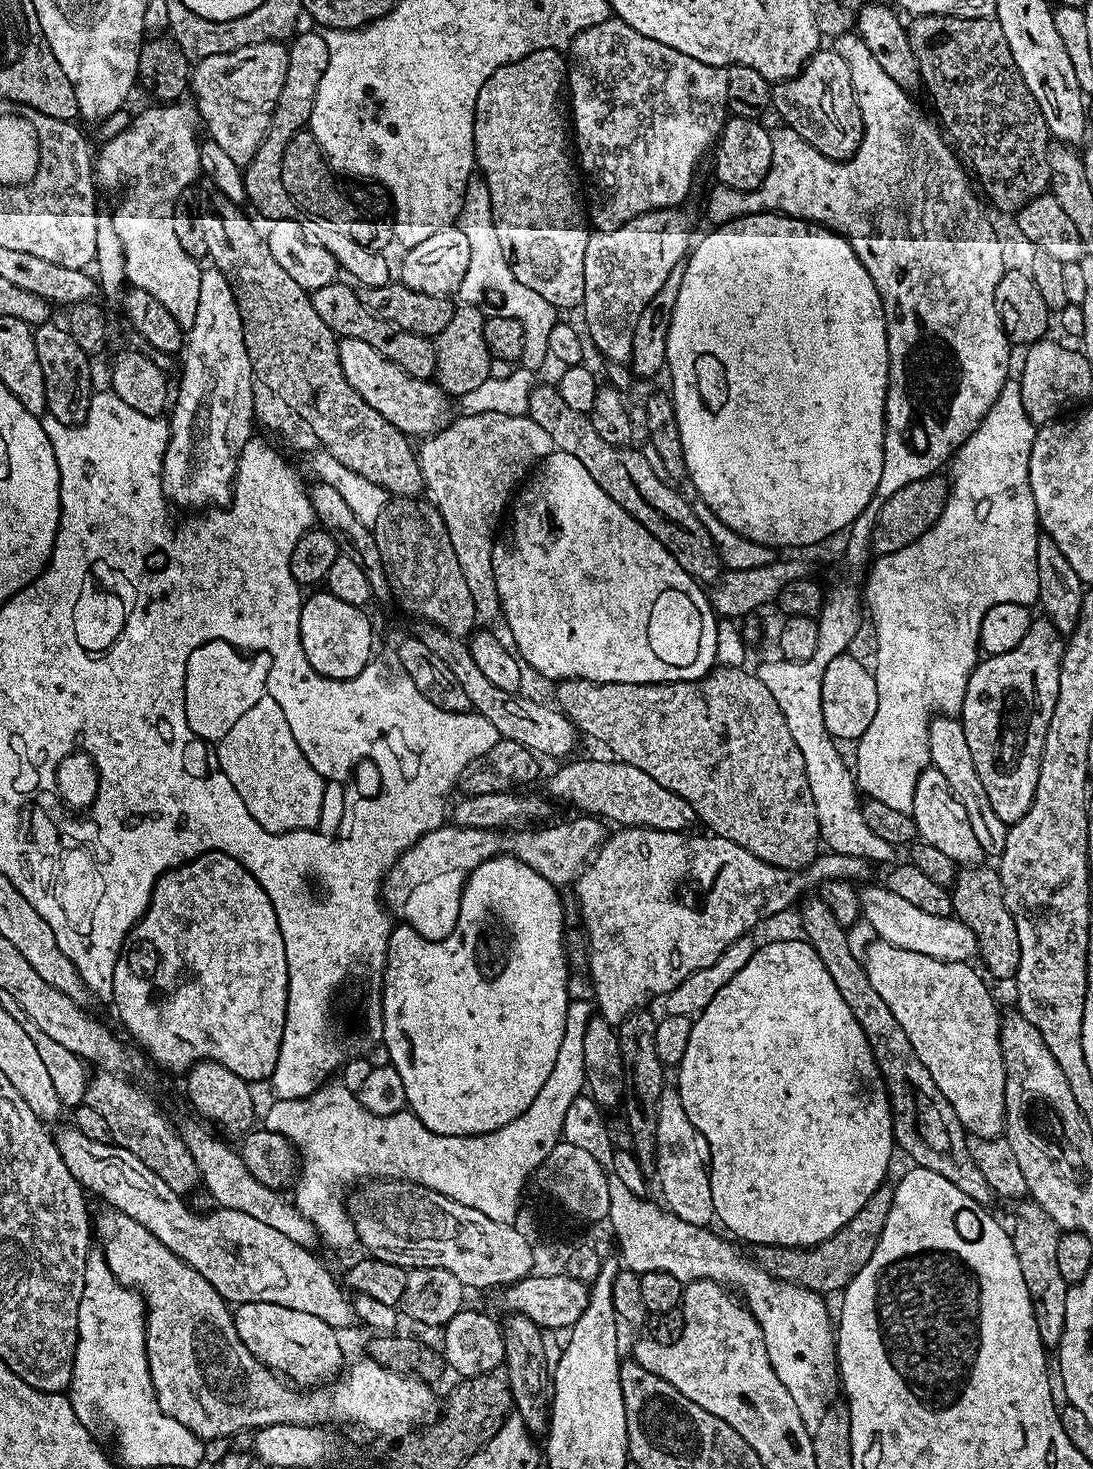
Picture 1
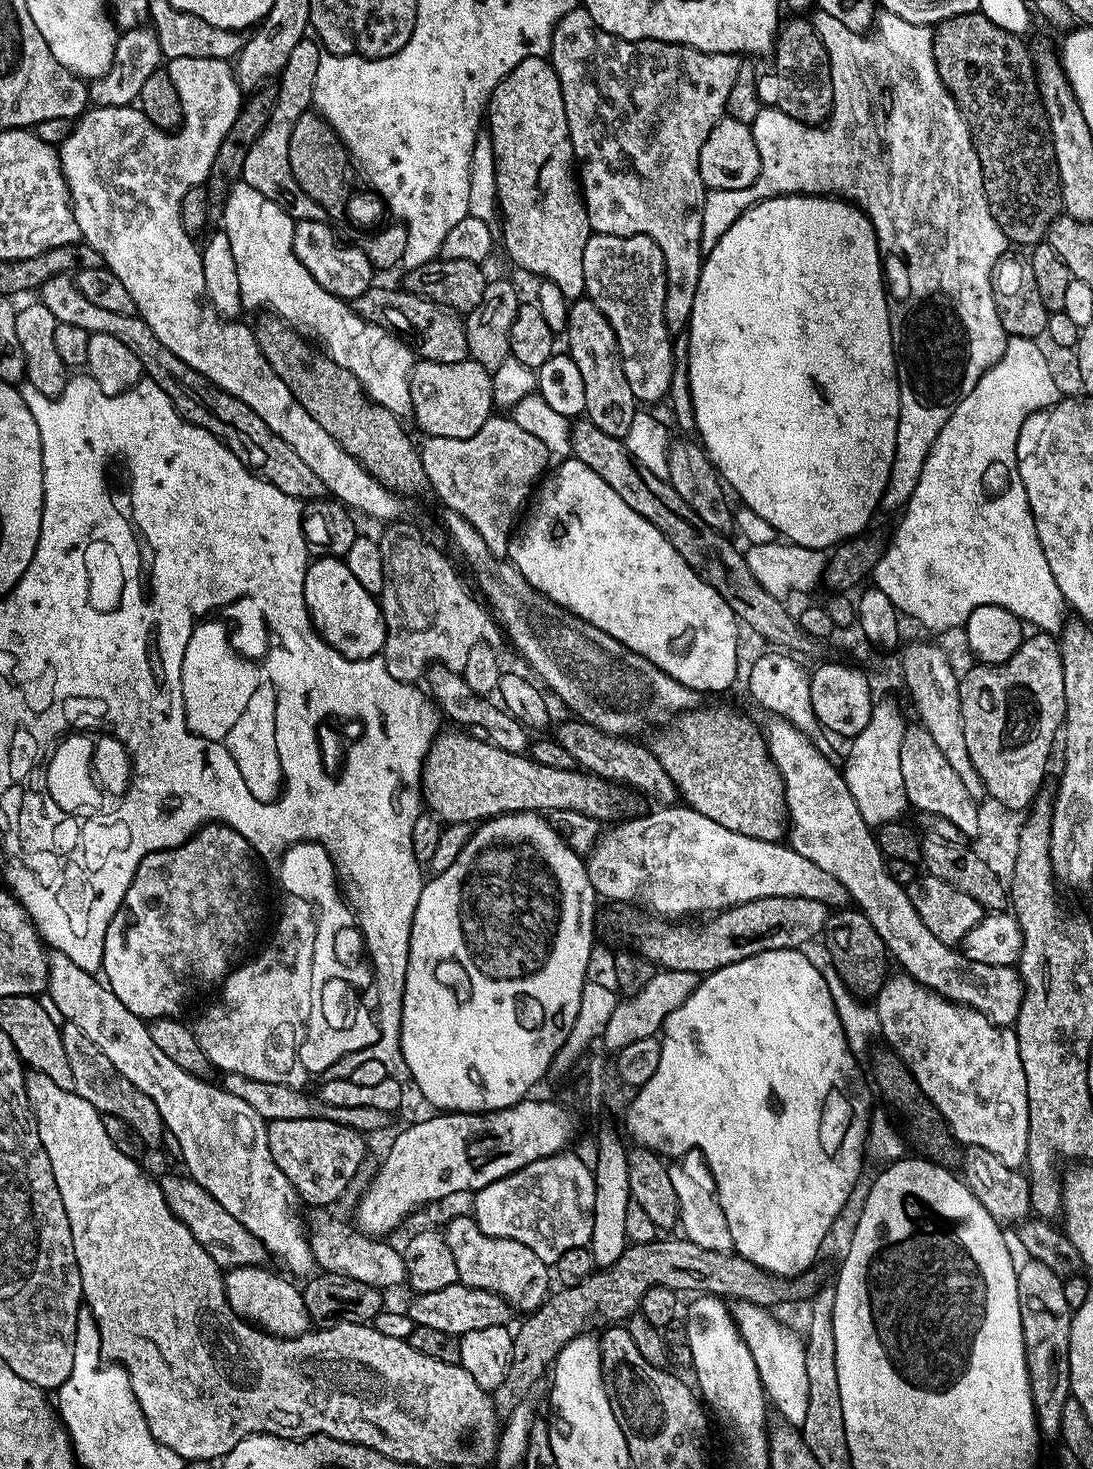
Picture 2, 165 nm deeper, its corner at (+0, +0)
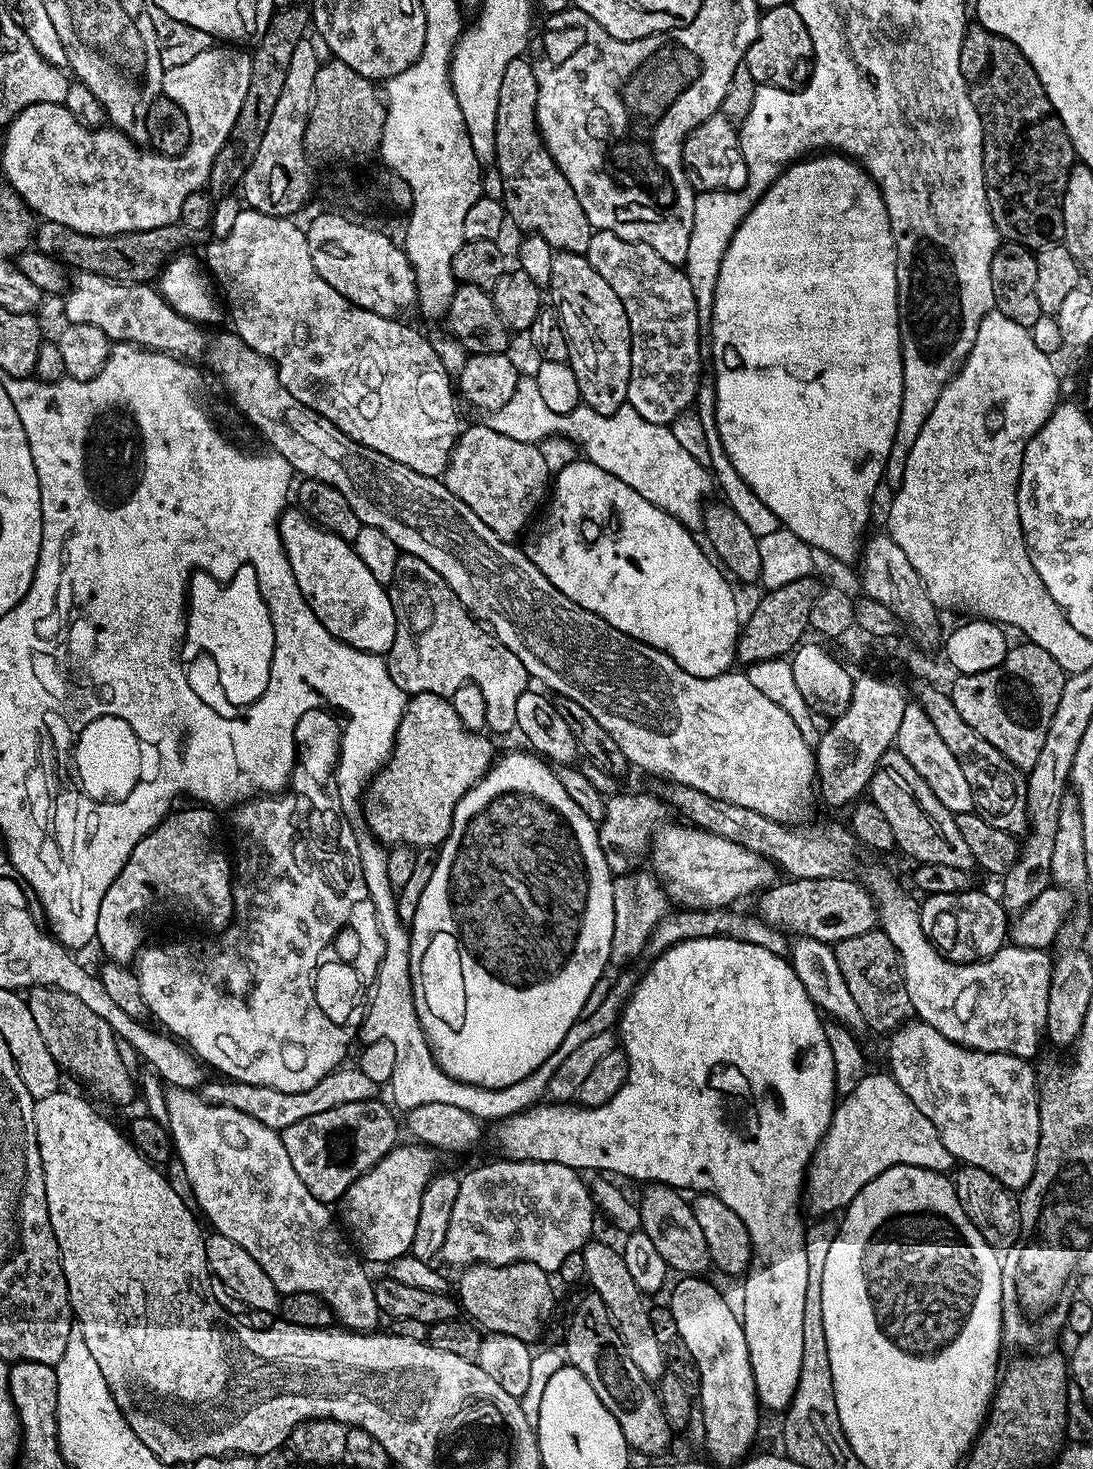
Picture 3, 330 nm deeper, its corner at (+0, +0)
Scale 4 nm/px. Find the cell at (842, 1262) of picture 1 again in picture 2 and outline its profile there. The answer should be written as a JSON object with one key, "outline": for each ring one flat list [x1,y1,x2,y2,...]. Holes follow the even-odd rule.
{"outline":[[657,1238,649,1244,629,1243,623,1254,608,1268,596,1268,584,1281,577,1285,566,1285,557,1292,551,1293,544,1303,535,1312,525,1315,520,1324,520,1329,515,1329,512,1337,512,1353,508,1363,506,1378,491,1393,492,1403,496,1405,496,1411,501,1417,508,1417,514,1410,514,1406,525,1403,528,1398,528,1391,539,1382,545,1379,546,1373,555,1365,558,1354,571,1342,575,1336,585,1335,588,1323,595,1316,601,1316,604,1322,624,1322,633,1312,640,1307,642,1294,654,1286,666,1286,672,1292,683,1294,707,1294,727,1298,729,1301,749,1300,751,1304,758,1304,762,1308,771,1309,772,1304,788,1304,791,1300,811,1301,816,1293,818,1279,815,1271,809,1270,798,1276,775,1276,750,1262,746,1258,736,1255,735,1251,715,1252,714,1250,702,1250,702,1246,694,1246,694,1242,677,1238,677,1240,663,1240]]}

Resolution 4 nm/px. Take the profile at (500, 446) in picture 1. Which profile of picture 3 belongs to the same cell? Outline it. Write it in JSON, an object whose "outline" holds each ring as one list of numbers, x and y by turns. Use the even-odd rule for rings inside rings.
{"outline":[[487,426,465,427,461,431,442,479,454,498,466,502,466,506,470,506,470,510,474,510,474,514,478,514,478,518,482,518,482,522,486,522,486,526,490,526,500,540,509,542,517,539,515,536,527,526,536,507,545,503,550,492,550,473,546,470,546,458,542,458,539,447,518,442,518,438,506,438,506,434,498,434,498,430]]}

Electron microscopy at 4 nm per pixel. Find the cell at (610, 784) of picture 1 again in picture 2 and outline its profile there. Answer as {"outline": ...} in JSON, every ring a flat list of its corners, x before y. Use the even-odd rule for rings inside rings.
{"outline":[[464,730,456,732,441,731,424,755,424,768,420,771,420,791,422,804,431,815,445,825,472,824,492,819,493,816,504,816,508,812,553,813,558,810,578,810,592,816,595,820,607,822,615,816,623,817,627,808,636,804,637,797,629,794,620,784,601,780,600,777,584,770,551,769,532,759,528,754,520,755,502,750,489,743,487,739,479,740]]}

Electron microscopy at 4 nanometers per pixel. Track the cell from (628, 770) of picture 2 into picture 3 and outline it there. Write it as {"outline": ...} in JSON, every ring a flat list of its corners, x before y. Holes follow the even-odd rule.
{"outline":[[671,782,661,783,658,795,665,805,677,808,683,819,704,832,718,834,718,838,726,838,730,842,738,842,738,846,746,846,754,854,766,858,785,877,796,879,843,877,847,868,856,860,858,841,847,827,840,824,824,824,813,832,807,832,804,826,779,824,754,810,746,810,746,806,734,806,725,800,710,798,710,794,702,794,702,790,694,790,692,786,682,786]]}

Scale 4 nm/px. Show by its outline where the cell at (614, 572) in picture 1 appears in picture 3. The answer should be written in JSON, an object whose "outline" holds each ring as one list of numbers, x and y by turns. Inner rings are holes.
{"outline":[[577,458,573,464,566,466,566,470,555,473,554,483,550,488,550,499,546,504,547,508,548,513,544,516,544,529,541,530,540,537,536,540,536,549,531,549,530,555,534,566,538,566,538,570,542,570,542,574,546,574,546,578,550,578,553,586,562,594,566,594,570,602,582,606,582,610,590,610,590,614,598,614,598,618,605,620,614,630,666,654,671,660,678,662,678,666,682,666,682,670,686,670,686,674,691,676,714,678,733,667,736,660,736,639,740,637,742,627,742,612,740,616,739,610,736,609,736,596,732,593,731,586,728,585,729,577,725,569,705,551,702,544,702,549,700,549,700,544,696,541,697,537,689,532,686,526,682,526,678,518,646,502,646,498,642,498,638,490,626,486,622,478,614,478,614,474,606,474,606,470,594,466,586,458]]}

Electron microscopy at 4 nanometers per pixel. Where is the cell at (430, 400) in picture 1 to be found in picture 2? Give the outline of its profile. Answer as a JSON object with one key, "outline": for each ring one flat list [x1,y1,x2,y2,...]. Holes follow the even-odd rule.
{"outline":[[470,358,453,364,417,359,412,365,412,375,408,377,408,398,411,415,416,415,416,424,424,431,423,435,438,438,470,438,478,434,478,430,482,430,482,426,494,412,491,380,492,373]]}

